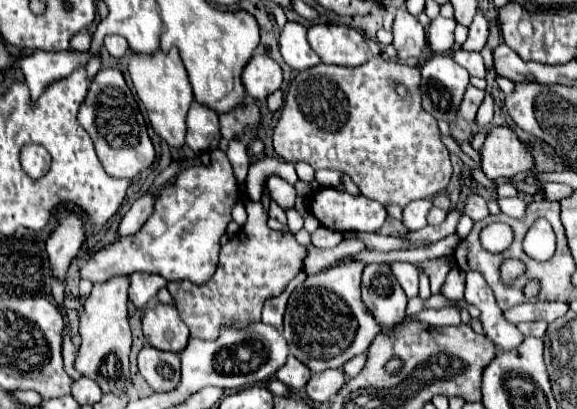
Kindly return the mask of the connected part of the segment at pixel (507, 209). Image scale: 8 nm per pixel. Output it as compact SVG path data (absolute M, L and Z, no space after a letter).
M497 198L497 204L501 208L503 214L507 216L513 216L513 218L523 218L523 212L525 212L525 202L521 198Z

